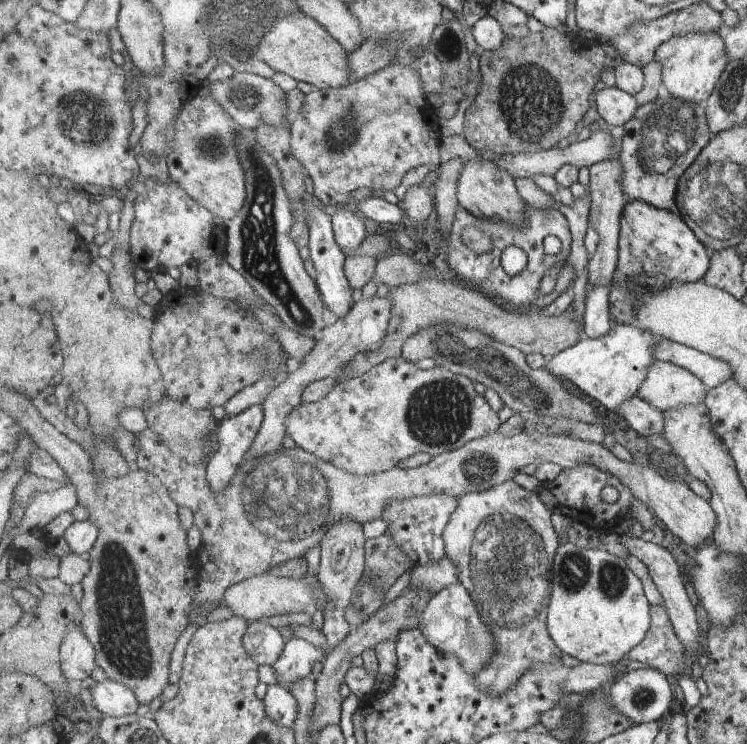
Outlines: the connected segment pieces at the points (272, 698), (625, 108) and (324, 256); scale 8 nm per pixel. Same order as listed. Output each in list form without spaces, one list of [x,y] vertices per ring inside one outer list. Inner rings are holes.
[[[279,684],[269,685],[263,701],[270,719],[279,726],[293,728],[298,717],[299,702],[290,690]]]
[[[617,86],[601,89],[594,94],[594,101],[598,114],[610,128],[629,123],[639,105],[634,95]]]
[[[306,195],[306,209],[310,214],[310,222],[308,224],[310,230],[309,252],[311,257],[309,260],[311,260],[313,266],[315,266],[317,272],[317,274],[315,274],[315,281],[322,294],[324,303],[337,317],[343,318],[346,317],[355,306],[353,303],[354,288],[351,286],[344,271],[346,256],[339,246],[339,243],[336,241],[332,217],[325,214],[325,212],[319,208],[319,201],[320,200],[315,195]]]

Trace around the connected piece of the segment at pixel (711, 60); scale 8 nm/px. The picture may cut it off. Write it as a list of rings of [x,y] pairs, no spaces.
[[[710,32],[689,33],[673,37],[660,46],[656,60],[662,64],[664,84],[668,92],[686,102],[701,105],[700,110],[707,112],[707,100],[713,94],[713,90],[731,58],[724,36]]]

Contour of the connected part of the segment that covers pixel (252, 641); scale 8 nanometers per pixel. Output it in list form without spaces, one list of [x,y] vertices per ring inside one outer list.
[[[253,621],[244,636],[244,645],[257,664],[272,665],[286,647],[286,632],[268,623]]]

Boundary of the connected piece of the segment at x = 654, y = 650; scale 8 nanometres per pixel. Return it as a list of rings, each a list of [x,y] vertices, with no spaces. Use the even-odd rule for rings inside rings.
[[[663,604],[652,606],[652,627],[649,629],[648,635],[641,641],[641,644],[638,644],[629,652],[625,662],[639,660],[651,669],[660,670],[675,686],[679,677],[686,676],[691,678],[691,656],[684,647],[683,641],[677,636],[668,609]]]

